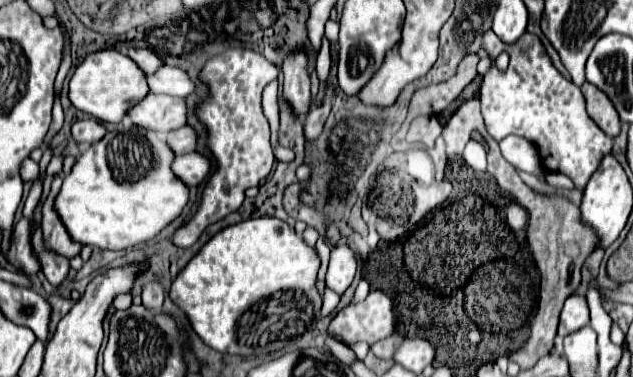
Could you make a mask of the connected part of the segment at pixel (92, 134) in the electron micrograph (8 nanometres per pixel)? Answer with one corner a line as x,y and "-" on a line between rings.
83,119
83,121
73,123
71,135
77,143
91,145
91,143
99,141
105,135
105,127
101,127
101,123
95,121
95,119

